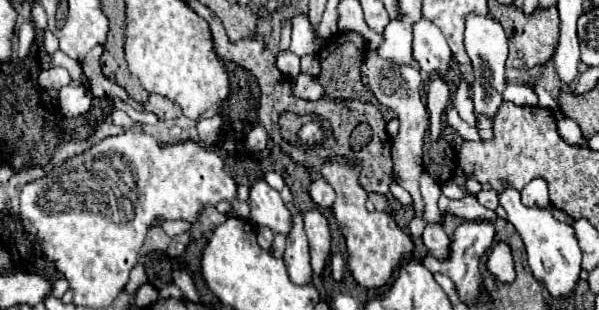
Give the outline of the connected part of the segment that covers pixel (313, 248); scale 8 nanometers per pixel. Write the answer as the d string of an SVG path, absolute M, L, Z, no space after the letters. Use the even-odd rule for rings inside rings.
M310 210L304 214L304 226L310 240L310 256L314 274L322 274L330 258L330 228L326 218L318 210Z

